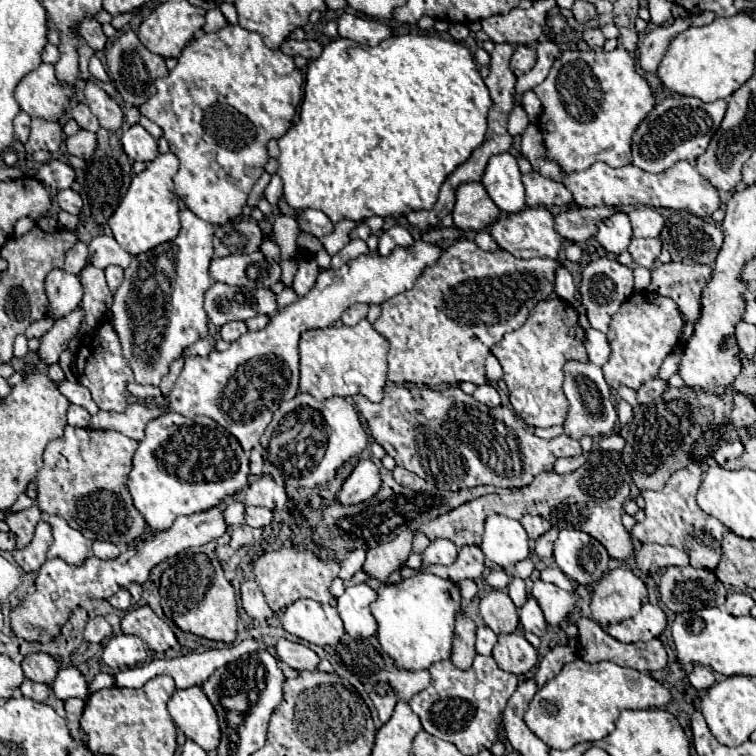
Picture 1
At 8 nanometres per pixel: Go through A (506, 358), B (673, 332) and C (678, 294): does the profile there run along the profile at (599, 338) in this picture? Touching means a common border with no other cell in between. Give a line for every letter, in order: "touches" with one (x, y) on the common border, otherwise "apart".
A: touches (585, 346)
B: touches (610, 349)
C: apart

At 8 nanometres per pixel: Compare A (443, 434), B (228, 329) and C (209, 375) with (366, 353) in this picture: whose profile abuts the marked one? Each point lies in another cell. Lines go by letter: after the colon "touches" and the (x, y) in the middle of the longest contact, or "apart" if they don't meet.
A: touches (370, 399)
B: apart
C: touches (315, 328)

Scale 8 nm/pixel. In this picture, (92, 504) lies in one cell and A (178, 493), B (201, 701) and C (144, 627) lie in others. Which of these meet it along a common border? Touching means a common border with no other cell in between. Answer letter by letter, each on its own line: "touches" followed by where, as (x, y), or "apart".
A: touches (129, 490)
B: apart
C: apart

